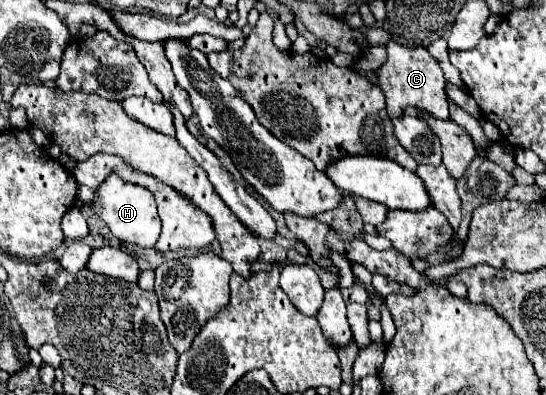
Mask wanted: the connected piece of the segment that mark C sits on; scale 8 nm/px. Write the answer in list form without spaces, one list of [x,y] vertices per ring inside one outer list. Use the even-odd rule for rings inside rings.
[[[396,42],[386,44],[386,62],[376,70],[376,82],[386,96],[386,112],[390,118],[400,118],[406,108],[418,108],[434,118],[449,118],[448,102],[444,92],[444,76],[438,62],[426,52],[426,48],[406,48]]]

